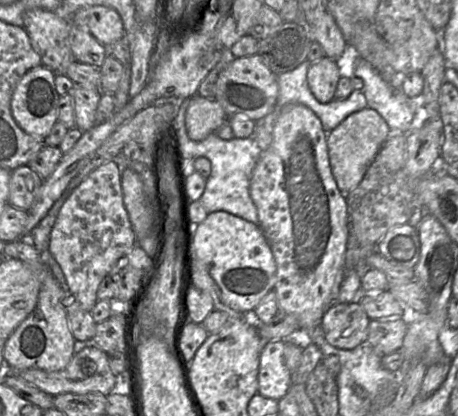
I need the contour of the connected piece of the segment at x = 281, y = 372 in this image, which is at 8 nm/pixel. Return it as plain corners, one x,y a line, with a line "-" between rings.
285,340
264,342
260,354
258,393
264,397
280,400
292,384
292,373
284,359

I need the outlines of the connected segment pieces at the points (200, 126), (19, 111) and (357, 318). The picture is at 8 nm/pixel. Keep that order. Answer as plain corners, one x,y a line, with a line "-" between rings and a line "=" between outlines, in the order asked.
198,93
189,101
185,124
190,139
202,141
225,122
228,114
216,99
205,98
=
44,65
32,68
24,74
12,94
12,116
26,133
44,139
58,121
59,97
55,87
55,72
=
333,303
325,311
320,326
330,345
351,350
367,340
369,322
359,303

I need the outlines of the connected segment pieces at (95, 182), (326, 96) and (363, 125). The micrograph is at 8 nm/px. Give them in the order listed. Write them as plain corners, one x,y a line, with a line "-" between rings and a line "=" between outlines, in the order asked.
110,160
94,169
64,202
50,234
49,251
63,270
67,288
81,307
91,312
102,279
135,245
135,233
124,206
121,171
117,162
=
327,56
310,64
307,82
315,98
320,103
335,99
335,91
341,75
336,60
=
368,106
348,115
336,128
327,133
327,148
333,177
339,190
348,194
363,179
391,130
383,117

